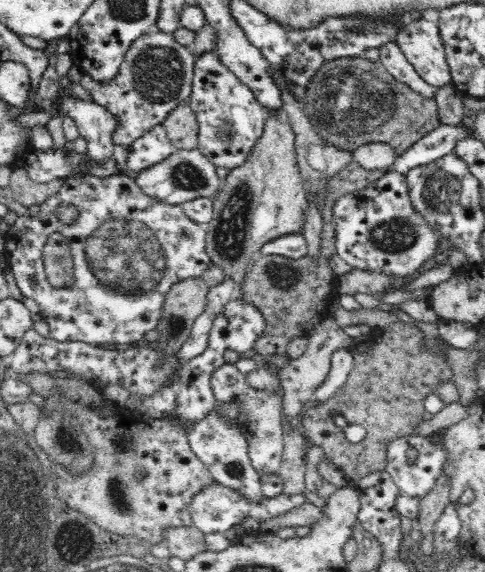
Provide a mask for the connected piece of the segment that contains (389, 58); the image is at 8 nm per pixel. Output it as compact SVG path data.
M387 42L379 47L380 61L383 67L396 79L408 84L415 92L433 97L436 87L421 79L412 64L406 59L404 52L395 42Z

